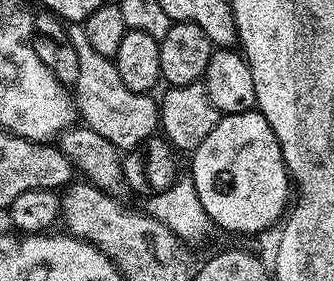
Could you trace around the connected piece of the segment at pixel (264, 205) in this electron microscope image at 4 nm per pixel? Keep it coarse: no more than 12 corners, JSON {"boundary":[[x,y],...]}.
{"boundary":[[259,110],[222,116],[190,183],[216,228],[278,224],[289,172]]}

